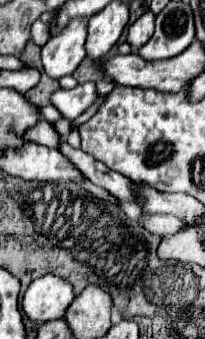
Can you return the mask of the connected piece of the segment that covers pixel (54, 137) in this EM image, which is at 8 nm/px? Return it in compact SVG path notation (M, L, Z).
M29 128L25 134L24 138L28 142L44 145L50 148L59 148L60 142L62 141L59 134L56 132L50 133L35 133L32 132L32 128Z

